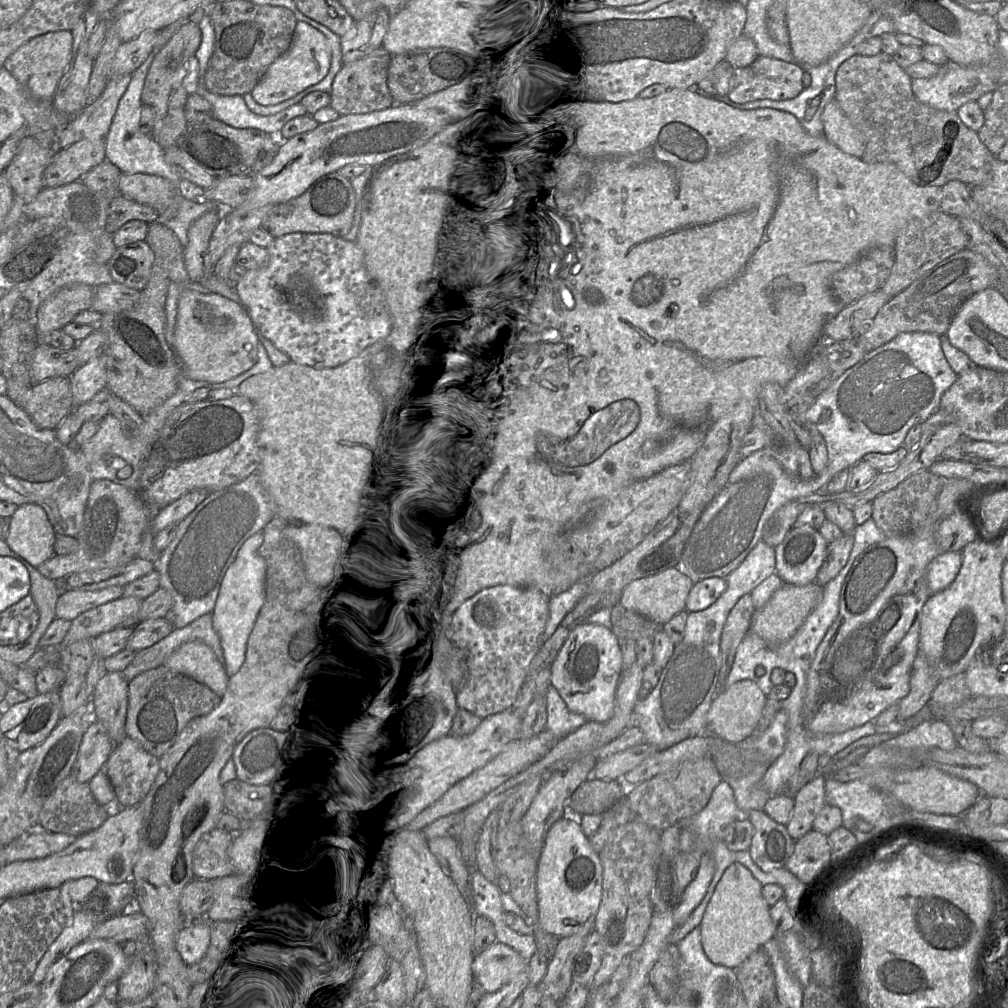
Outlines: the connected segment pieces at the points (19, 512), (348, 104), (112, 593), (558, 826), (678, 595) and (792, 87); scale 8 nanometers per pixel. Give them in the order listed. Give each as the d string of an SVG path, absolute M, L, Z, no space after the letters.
M34 503L18 506L11 516L5 542L35 568L54 555L56 533L45 510Z
M375 49L355 61L345 63L333 79L329 106L339 115L364 114L394 105L387 87L387 69L391 54L385 49Z
M111 586L100 590L64 590L56 603L55 618L72 621L81 613L123 596L124 587Z
M561 817L549 828L538 861L536 889L539 926L558 938L587 937L594 929L602 898L603 868L577 819Z
M669 568L661 573L640 578L628 584L622 592L619 603L626 609L640 613L660 626L685 610L686 600L693 581L677 568Z
M760 55L751 65L734 69L728 97L737 104L761 99L792 99L798 96L804 89L802 82L804 73L803 68L796 62L786 62Z

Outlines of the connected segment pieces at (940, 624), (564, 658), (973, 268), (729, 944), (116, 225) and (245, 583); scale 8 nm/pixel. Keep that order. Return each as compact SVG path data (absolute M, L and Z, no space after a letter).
M974 540L963 547L961 554L962 564L955 580L946 589L931 595L925 602L922 610L918 650L920 650L926 656L930 665L936 671L939 680L949 678L959 673L964 673L982 645L992 643L996 644L997 642L1000 642L1002 640L1002 635L1005 633L1006 606L1002 597L1001 573L1006 559L999 552L999 545L993 546Z
M582 622L575 626L550 664L550 686L553 686L568 709L583 715L588 721L606 723L614 713L615 693L623 671L623 658L616 635L603 625Z
M967 248L959 251L941 261L885 303L873 318L869 330L864 334L859 334L857 341L866 352L870 352L904 332L928 332L944 335L961 305L973 294L989 287L995 288L996 281L997 273L994 267L982 255Z
M735 862L725 870L699 925L704 952L712 963L728 968L736 968L751 953L762 948L766 942L775 937L776 926L770 916L770 906L762 896L762 888L763 885L741 863Z
M117 194L109 203L104 229L113 234L131 220L141 220L147 224L152 224L159 220L159 215L151 206L140 204Z
M257 532L241 546L224 575L212 611L213 628L220 639L223 664L229 678L239 671L245 661L248 639L265 600L266 563L259 553L262 543L263 534Z

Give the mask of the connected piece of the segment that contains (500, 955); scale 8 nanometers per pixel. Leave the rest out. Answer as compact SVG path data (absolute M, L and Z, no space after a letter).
M495 942L483 952L473 957L471 969L474 981L481 986L484 992L493 993L508 984L518 974L528 971L528 962L510 946Z

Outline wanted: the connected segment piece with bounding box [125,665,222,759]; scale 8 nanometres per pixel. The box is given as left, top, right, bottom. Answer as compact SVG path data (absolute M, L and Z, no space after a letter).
M163 665L145 671L128 682L126 734L144 750L160 759L191 720L213 711L219 706L221 699L207 685L173 672Z

